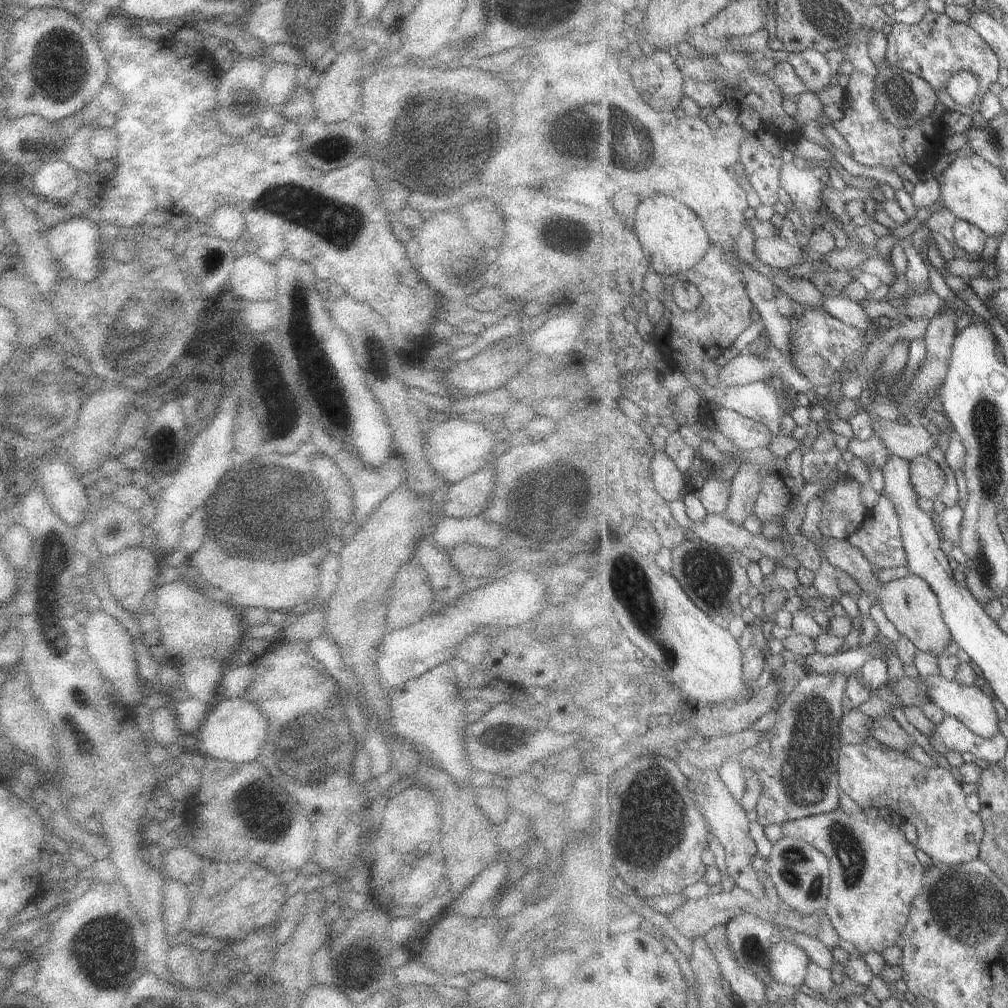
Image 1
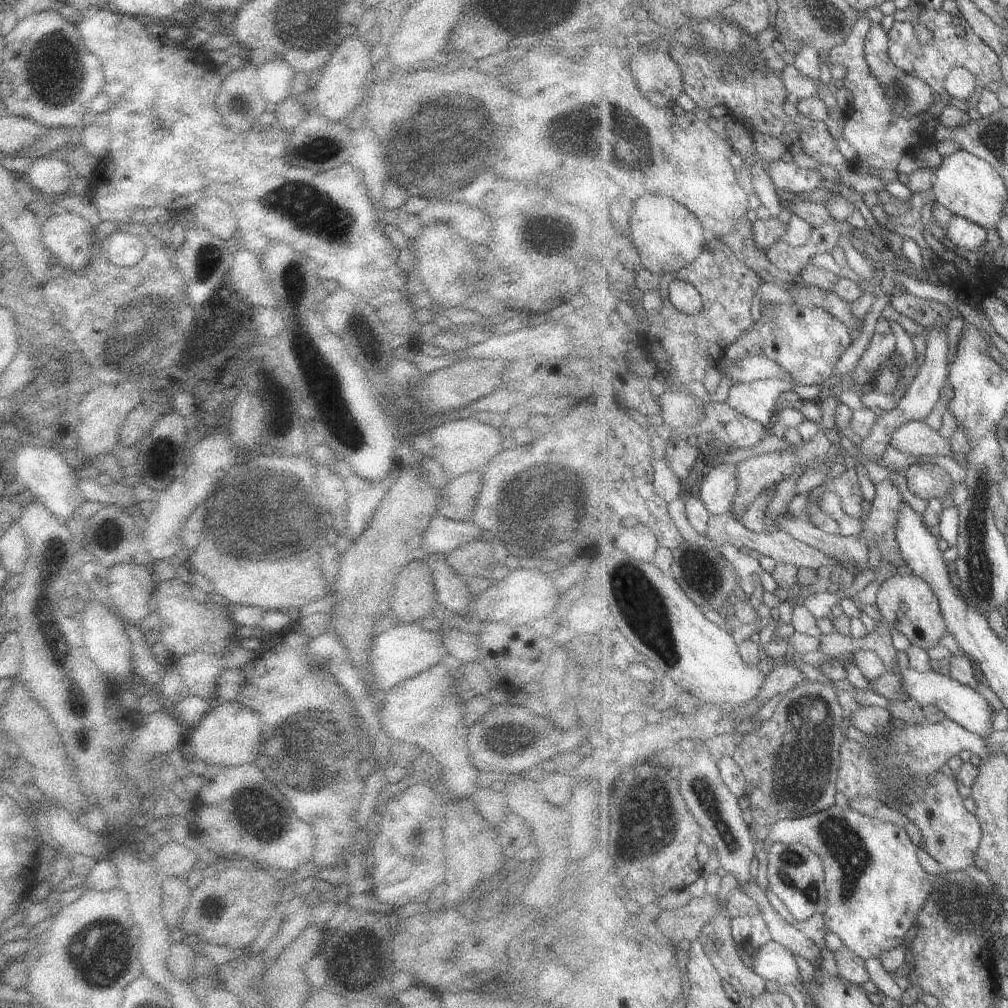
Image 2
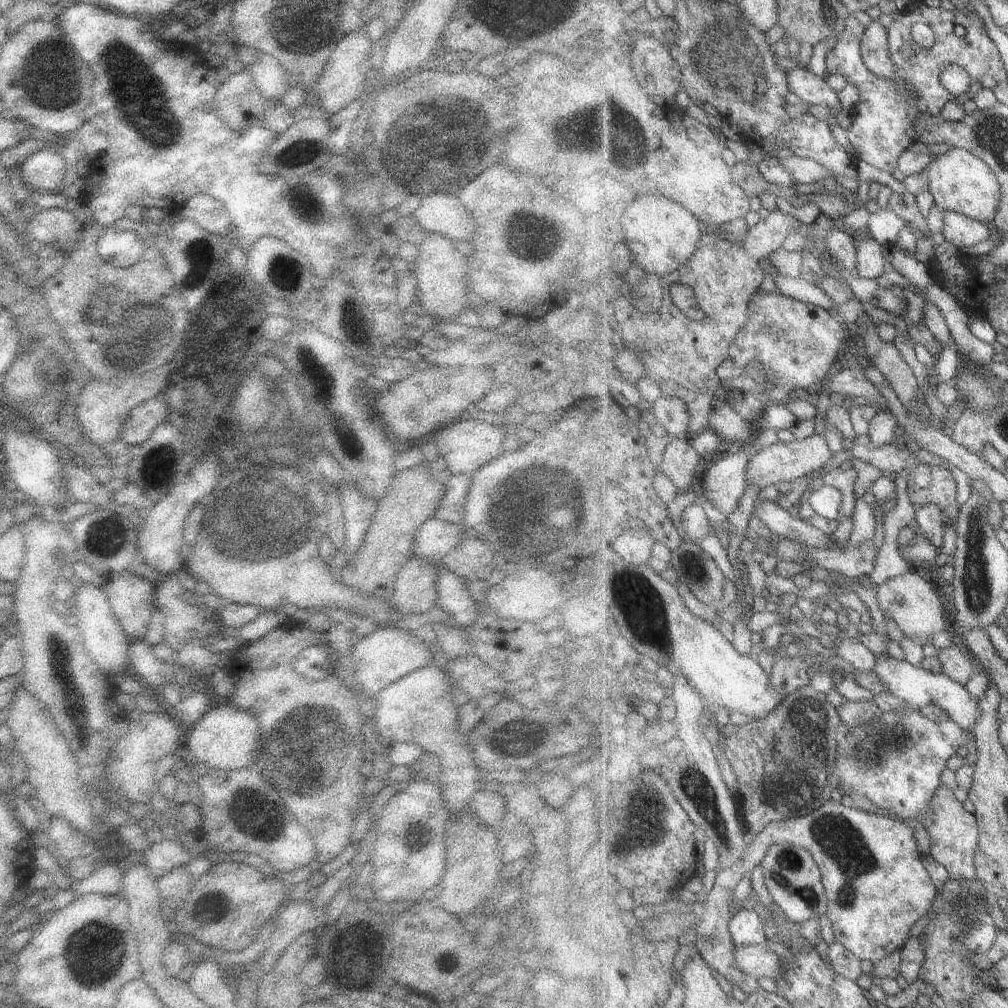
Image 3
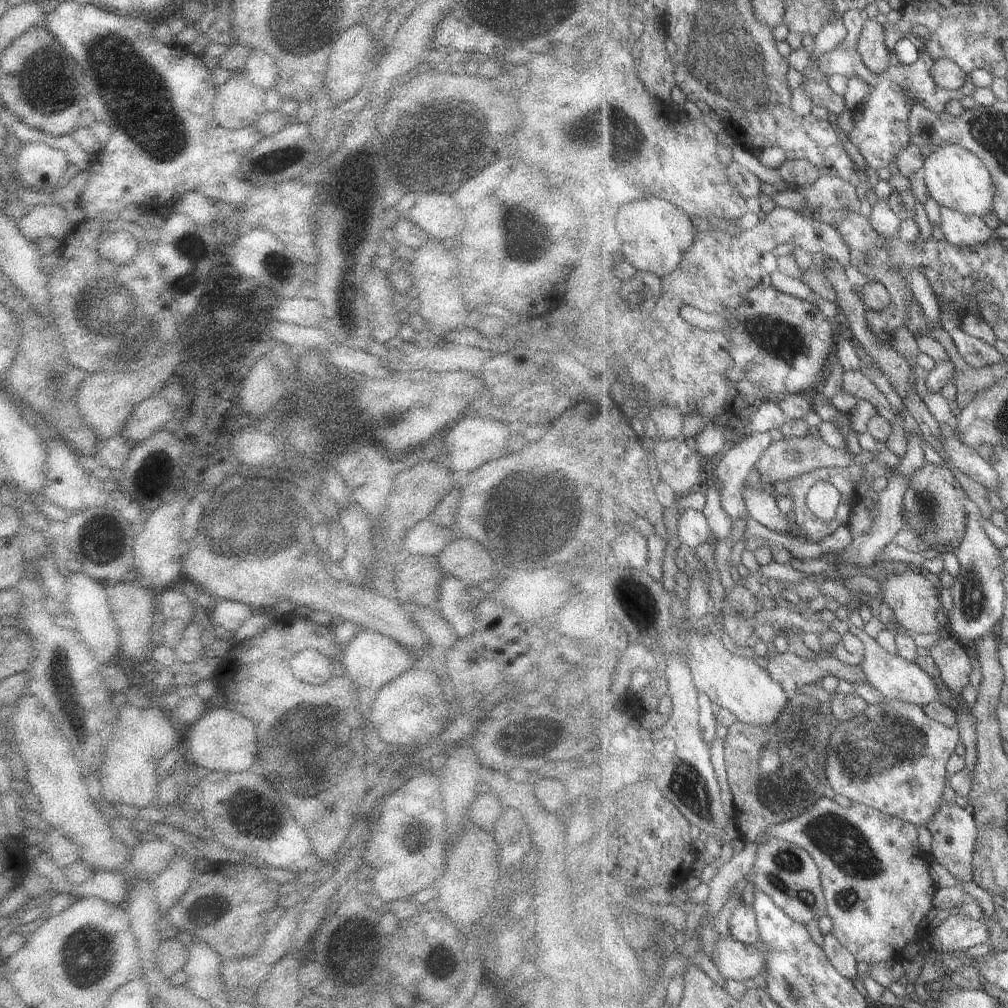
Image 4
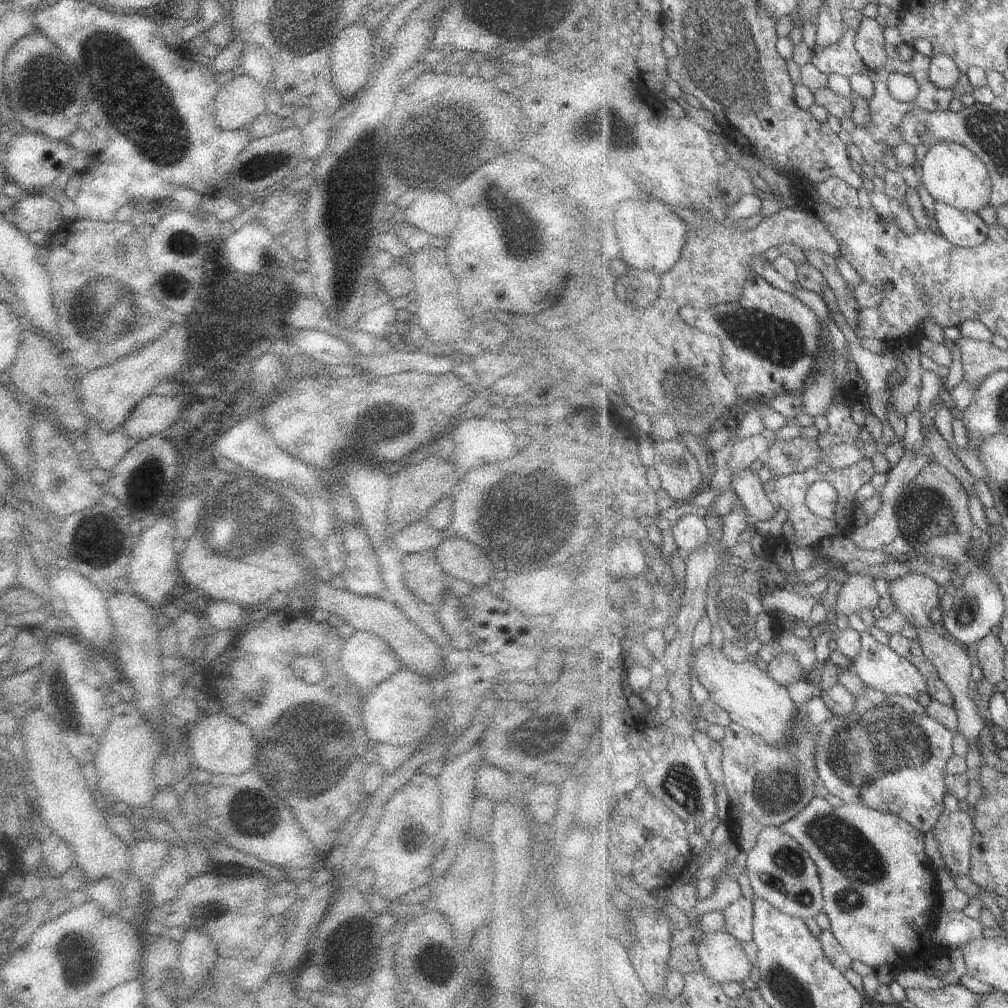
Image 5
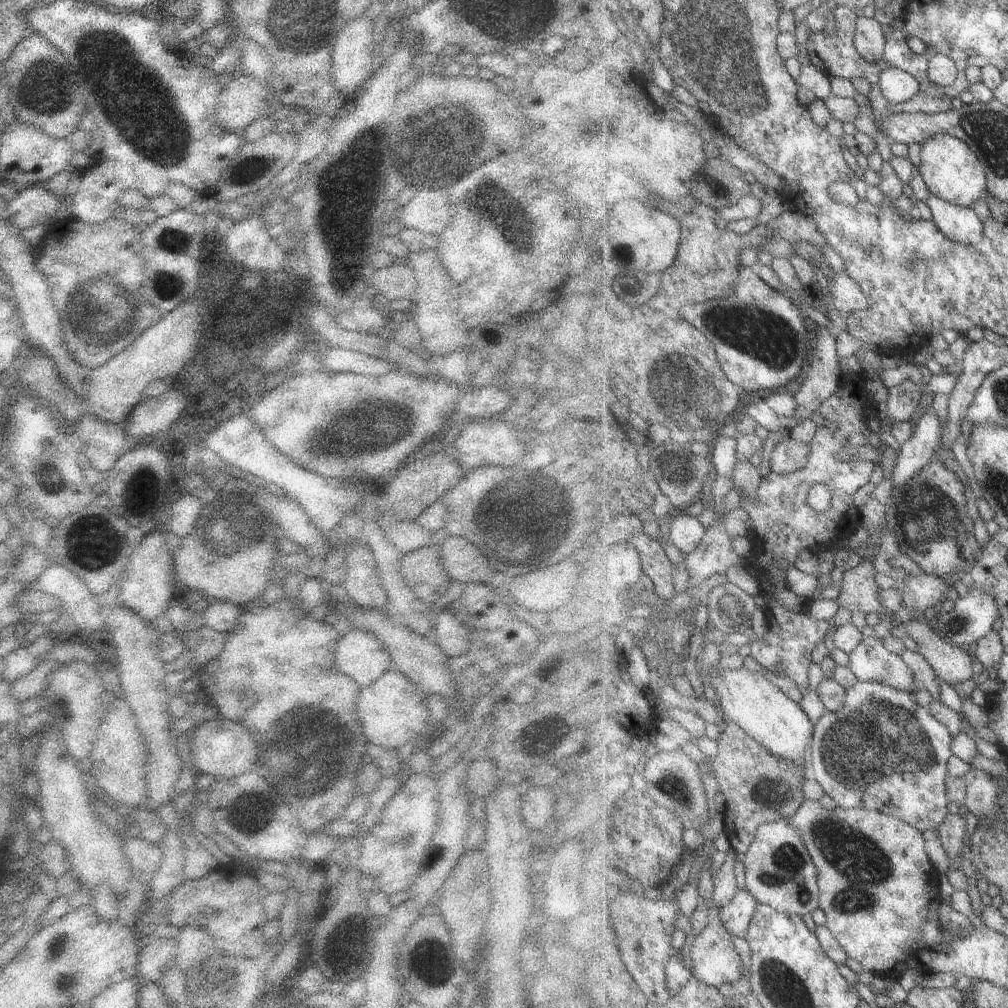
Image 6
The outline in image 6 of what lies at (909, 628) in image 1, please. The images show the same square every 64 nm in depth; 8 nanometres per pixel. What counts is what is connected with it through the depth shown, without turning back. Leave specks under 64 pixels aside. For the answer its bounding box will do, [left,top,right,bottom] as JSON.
[899,571,953,617]

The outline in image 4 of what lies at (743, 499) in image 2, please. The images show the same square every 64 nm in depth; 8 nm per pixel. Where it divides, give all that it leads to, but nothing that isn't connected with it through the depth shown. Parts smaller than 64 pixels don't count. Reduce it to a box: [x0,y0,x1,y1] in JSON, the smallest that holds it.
[754,434,852,486]

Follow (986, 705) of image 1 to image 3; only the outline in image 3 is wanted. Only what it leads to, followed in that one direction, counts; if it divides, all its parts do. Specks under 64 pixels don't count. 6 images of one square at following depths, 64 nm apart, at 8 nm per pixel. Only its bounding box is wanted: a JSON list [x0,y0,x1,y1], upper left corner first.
[872,655,982,731]

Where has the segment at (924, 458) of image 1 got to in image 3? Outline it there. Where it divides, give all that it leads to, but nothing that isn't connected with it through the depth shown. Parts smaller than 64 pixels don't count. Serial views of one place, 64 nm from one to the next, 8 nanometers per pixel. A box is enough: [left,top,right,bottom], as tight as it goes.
[907,463,958,526]

